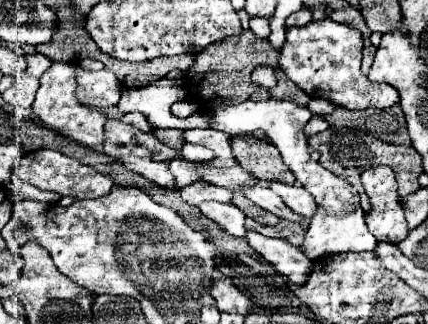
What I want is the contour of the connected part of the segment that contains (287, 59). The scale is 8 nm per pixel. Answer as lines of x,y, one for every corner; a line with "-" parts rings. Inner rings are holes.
324,19
310,21
304,27
294,27
286,31
286,43
282,47
280,65
288,79
294,81
300,89
304,89
310,97
322,97
352,111
368,107
386,109
398,103
400,95
394,87
370,83
370,79
360,71
360,59
362,33
350,25

